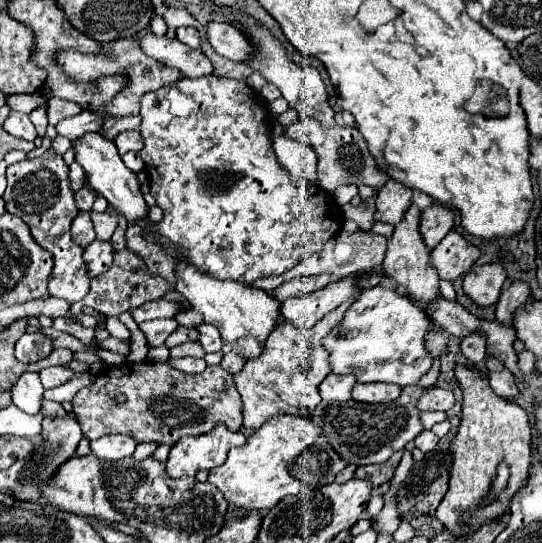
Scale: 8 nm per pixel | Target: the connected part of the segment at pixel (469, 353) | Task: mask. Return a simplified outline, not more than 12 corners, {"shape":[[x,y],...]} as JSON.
{"shape":[[477,333],[461,341],[461,355],[469,365],[481,367],[485,339]]}

